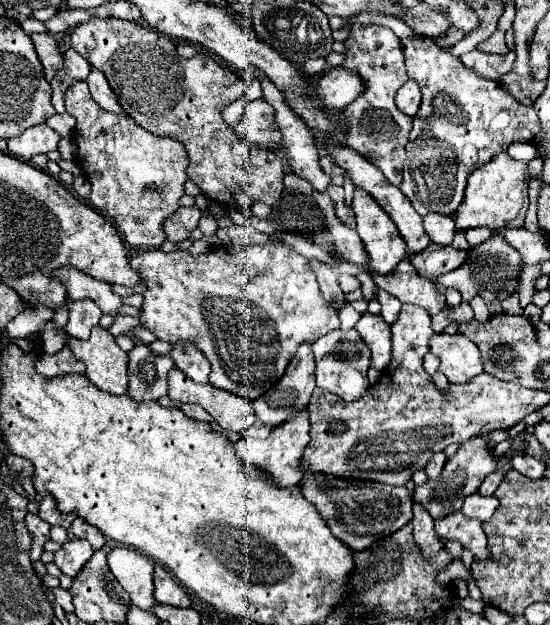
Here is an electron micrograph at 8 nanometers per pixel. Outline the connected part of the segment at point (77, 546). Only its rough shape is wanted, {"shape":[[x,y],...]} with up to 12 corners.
{"shape":[[86,540],[64,542],[54,552],[62,574],[78,576],[94,550]]}

